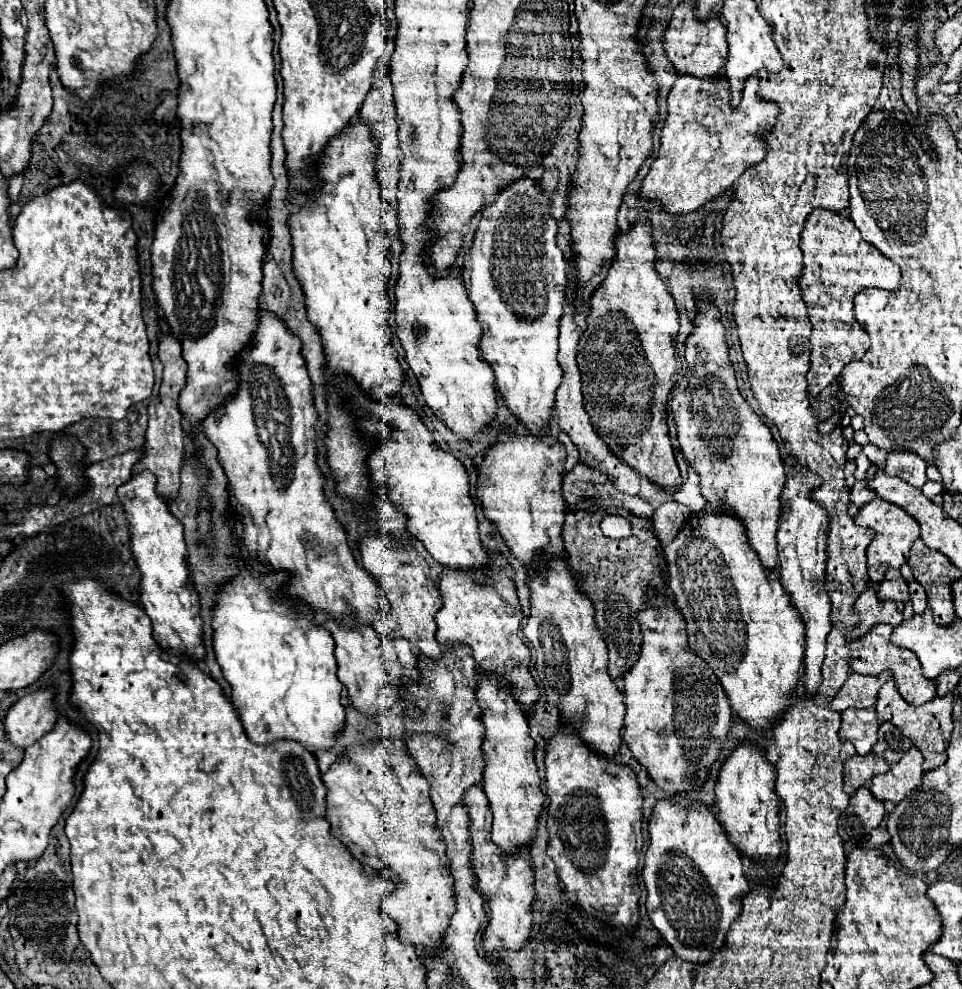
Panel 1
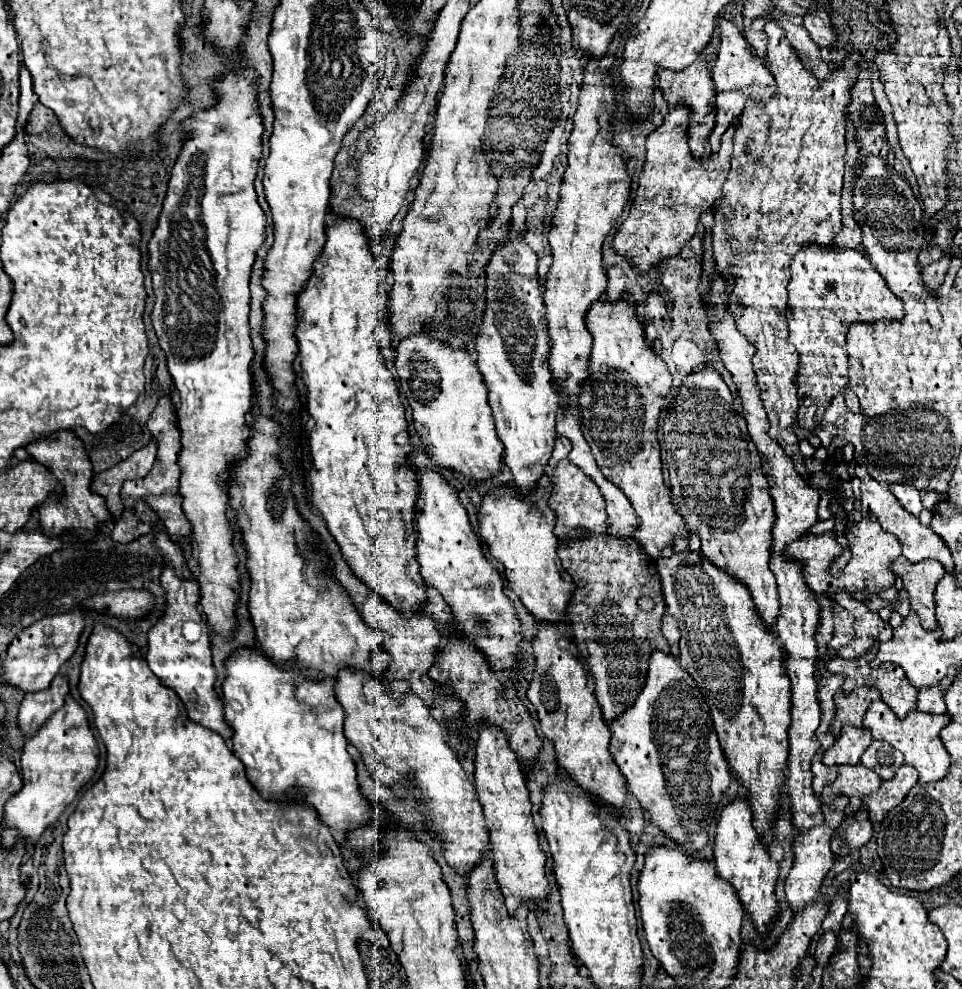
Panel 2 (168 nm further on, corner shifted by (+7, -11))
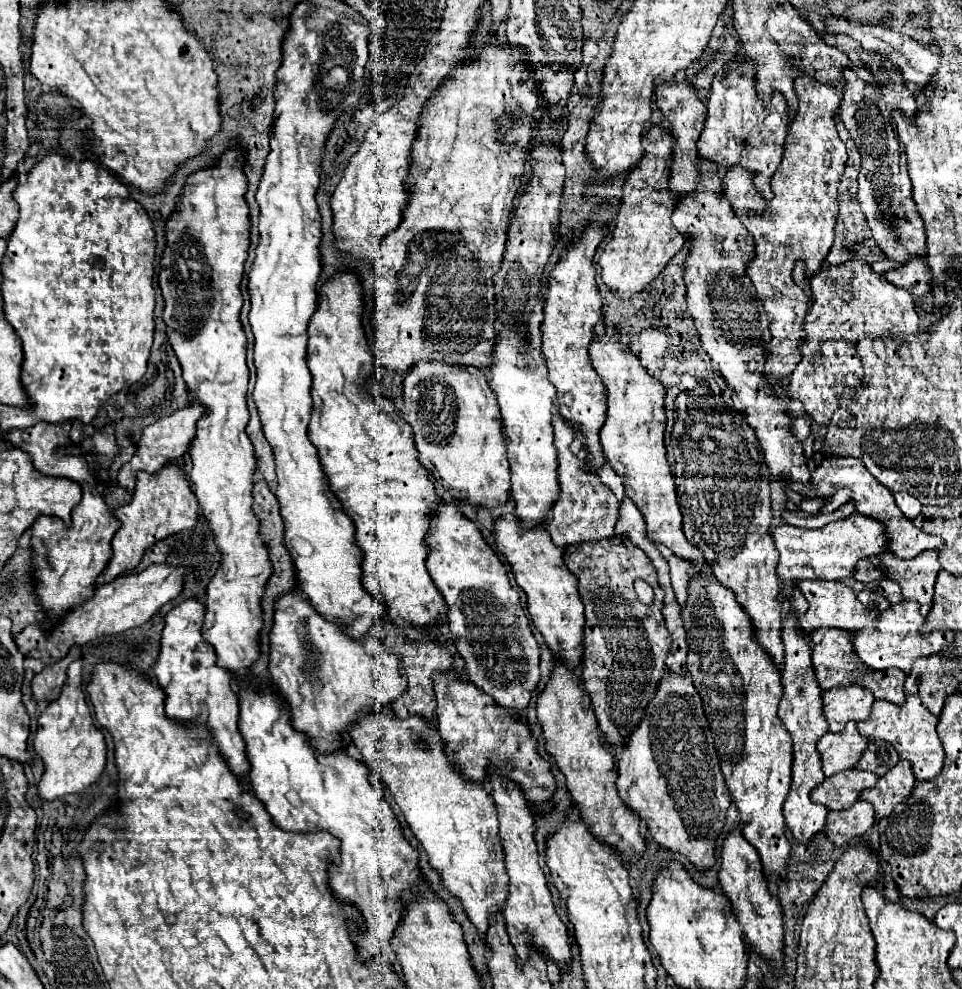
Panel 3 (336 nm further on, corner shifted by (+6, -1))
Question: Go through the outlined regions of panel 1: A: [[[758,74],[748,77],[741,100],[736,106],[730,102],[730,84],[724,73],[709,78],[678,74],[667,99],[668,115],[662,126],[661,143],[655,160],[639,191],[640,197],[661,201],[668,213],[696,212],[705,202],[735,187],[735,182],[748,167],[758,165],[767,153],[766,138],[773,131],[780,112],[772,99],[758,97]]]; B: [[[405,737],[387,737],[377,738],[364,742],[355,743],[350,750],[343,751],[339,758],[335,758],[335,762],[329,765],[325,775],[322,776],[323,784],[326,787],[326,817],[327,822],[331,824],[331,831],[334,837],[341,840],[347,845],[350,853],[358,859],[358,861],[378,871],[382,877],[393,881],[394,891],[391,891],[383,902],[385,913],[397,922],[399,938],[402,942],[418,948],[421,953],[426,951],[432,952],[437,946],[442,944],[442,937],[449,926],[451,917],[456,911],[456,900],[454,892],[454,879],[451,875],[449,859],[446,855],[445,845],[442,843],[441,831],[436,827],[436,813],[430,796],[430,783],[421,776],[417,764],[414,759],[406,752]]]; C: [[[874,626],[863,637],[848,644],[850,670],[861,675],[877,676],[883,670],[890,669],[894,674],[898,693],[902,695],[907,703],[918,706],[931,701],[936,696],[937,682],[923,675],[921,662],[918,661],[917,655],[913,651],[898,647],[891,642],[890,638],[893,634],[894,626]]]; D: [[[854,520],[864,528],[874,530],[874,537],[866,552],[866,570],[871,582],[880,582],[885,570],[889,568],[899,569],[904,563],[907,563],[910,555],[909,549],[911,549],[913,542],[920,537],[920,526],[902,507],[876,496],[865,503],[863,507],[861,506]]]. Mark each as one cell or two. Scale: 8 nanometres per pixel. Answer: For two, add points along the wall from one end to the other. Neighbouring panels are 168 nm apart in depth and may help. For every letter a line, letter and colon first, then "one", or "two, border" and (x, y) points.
A: one
B: one
C: one
D: one

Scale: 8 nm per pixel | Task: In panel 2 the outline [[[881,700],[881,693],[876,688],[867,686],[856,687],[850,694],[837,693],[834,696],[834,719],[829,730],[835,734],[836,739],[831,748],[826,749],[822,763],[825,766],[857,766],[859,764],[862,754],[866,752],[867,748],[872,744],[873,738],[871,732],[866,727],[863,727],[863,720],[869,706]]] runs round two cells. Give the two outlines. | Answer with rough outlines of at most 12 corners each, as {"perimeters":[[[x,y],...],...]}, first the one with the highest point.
{"perimeters":[[[856,687],[834,696],[829,730],[863,727],[869,706],[881,700],[876,688]],[[845,725],[825,766],[857,766],[872,744],[866,727]]]}

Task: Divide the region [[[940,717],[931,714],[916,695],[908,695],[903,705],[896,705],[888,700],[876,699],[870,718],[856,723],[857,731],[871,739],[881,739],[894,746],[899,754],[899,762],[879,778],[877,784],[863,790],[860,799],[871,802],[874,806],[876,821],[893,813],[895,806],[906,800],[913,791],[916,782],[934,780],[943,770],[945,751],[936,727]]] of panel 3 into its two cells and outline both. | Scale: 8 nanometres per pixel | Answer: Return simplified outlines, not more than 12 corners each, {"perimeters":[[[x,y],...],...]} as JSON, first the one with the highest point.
{"perimeters":[[[916,695],[876,699],[857,731],[894,746],[917,782],[934,780],[945,751]],[[899,759],[860,799],[871,802],[878,822],[910,796],[911,764]]]}

